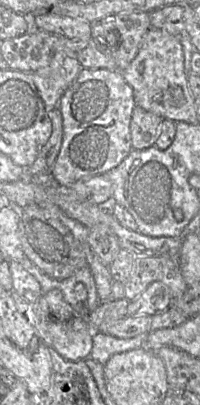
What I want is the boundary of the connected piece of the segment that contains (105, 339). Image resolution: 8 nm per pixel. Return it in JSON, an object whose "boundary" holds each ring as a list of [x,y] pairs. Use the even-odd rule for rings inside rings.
{"boundary":[[[95,333],[89,358],[104,365],[113,355],[136,349],[144,349],[144,344],[145,336],[122,339],[106,333]]]}

